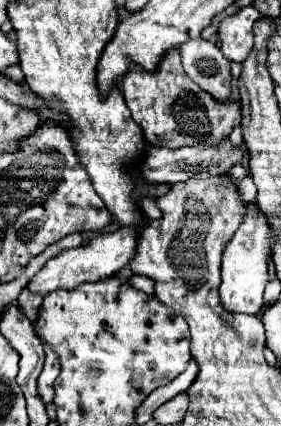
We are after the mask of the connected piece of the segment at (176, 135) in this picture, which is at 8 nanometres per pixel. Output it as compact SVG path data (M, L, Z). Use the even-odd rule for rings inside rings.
M173 50L171 54L167 54L167 58L159 64L159 70L155 74L145 72L139 66L133 66L131 72L123 80L123 96L125 96L125 102L127 102L129 110L131 110L131 114L133 114L133 120L143 130L145 142L151 144L151 146L165 146L165 148L199 146L199 144L209 144L211 146L211 142L219 142L219 138L227 138L231 134L231 130L235 128L235 124L241 122L239 104L215 102L211 96L207 96L207 92L199 90L191 82L191 78L187 78L187 74L181 68L179 50Z

